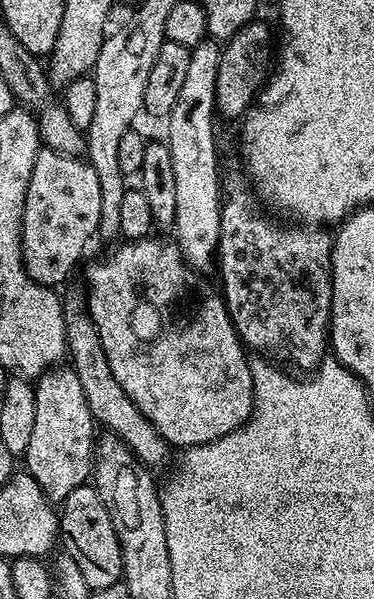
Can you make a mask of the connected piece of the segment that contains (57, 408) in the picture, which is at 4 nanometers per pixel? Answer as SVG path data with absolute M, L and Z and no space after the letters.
M56 366L37 379L36 423L32 439L24 457L25 471L39 483L43 493L51 501L61 502L72 490L87 483L92 476L92 465L96 451L96 421L92 410L88 410L88 398L84 398L84 386L76 378L73 368Z

